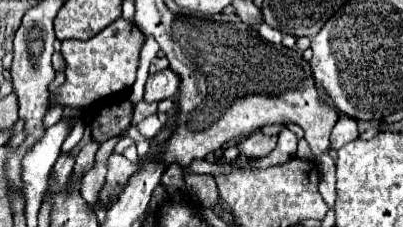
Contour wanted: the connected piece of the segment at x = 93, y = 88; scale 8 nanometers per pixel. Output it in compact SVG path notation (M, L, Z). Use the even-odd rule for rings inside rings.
M123 18L115 20L107 28L103 28L97 36L81 42L81 40L65 40L61 46L61 54L67 62L65 84L51 96L51 104L87 108L93 102L117 94L125 88L131 88L135 82L135 72L139 66L139 52L143 46L143 32Z

